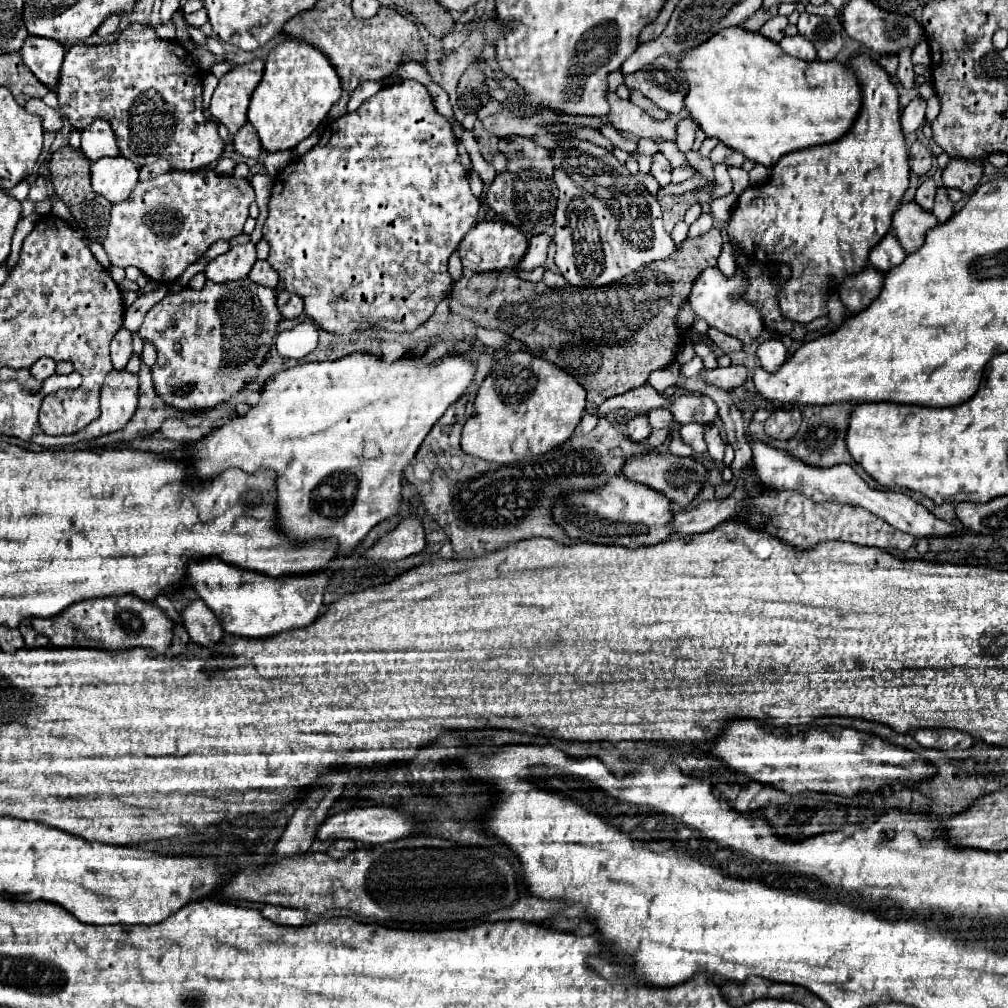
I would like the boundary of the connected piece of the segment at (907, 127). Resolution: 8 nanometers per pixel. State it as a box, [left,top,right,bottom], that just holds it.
[901,97,925,133]

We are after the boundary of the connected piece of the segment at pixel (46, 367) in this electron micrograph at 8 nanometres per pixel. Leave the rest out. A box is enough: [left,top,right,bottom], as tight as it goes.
[31,357,55,381]

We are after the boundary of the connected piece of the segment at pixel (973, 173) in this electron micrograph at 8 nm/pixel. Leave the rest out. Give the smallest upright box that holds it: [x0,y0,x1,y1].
[943,159,983,195]

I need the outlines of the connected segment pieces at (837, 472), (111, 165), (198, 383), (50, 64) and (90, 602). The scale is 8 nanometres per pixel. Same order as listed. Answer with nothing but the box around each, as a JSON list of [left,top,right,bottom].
[[753,441,961,537],[91,155,137,203],[139,279,283,413],[21,37,65,89],[33,595,175,655]]

